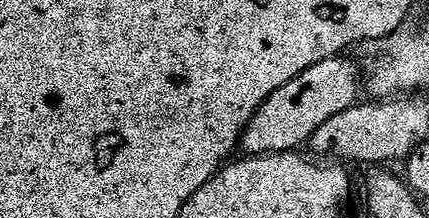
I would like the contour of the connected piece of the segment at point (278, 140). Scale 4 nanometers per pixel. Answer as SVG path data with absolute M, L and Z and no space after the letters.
M347 57L326 59L293 77L289 85L281 85L277 93L273 93L257 109L257 113L249 121L243 134L242 150L248 156L280 155L286 151L298 152L302 145L310 144L313 133L329 121L329 117L337 117L337 113L345 113L345 109L356 106L361 96L361 75L359 67Z

